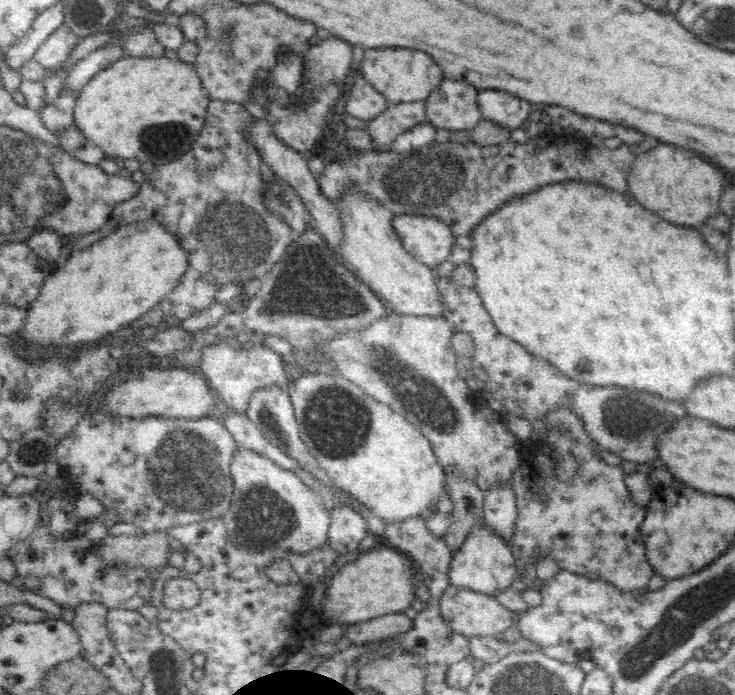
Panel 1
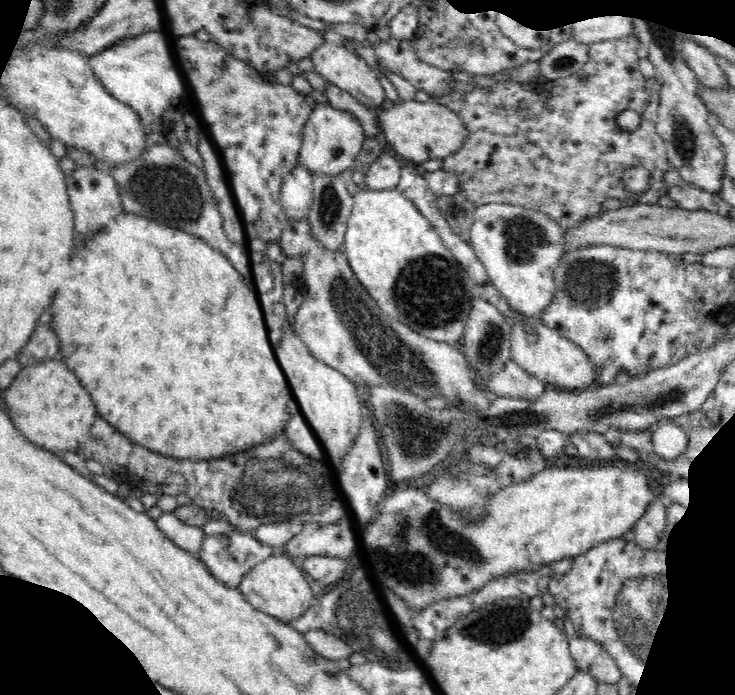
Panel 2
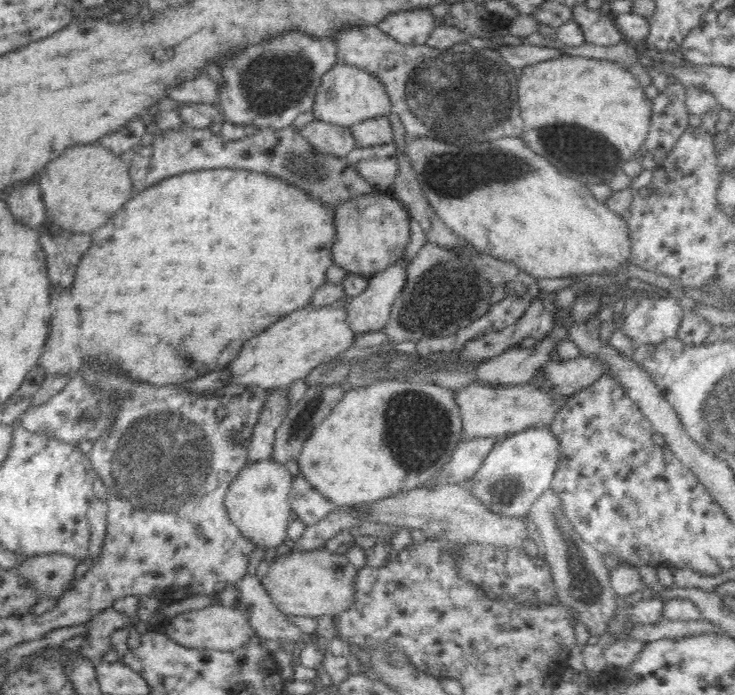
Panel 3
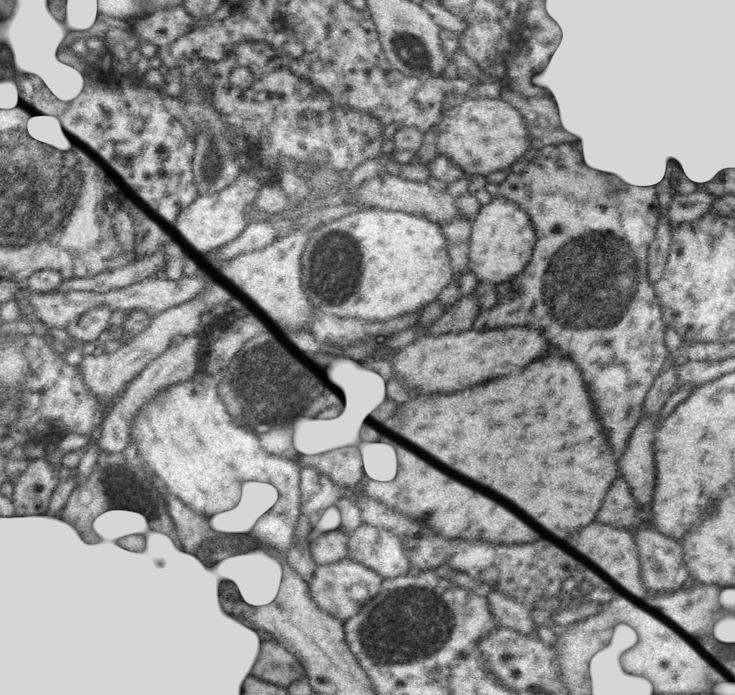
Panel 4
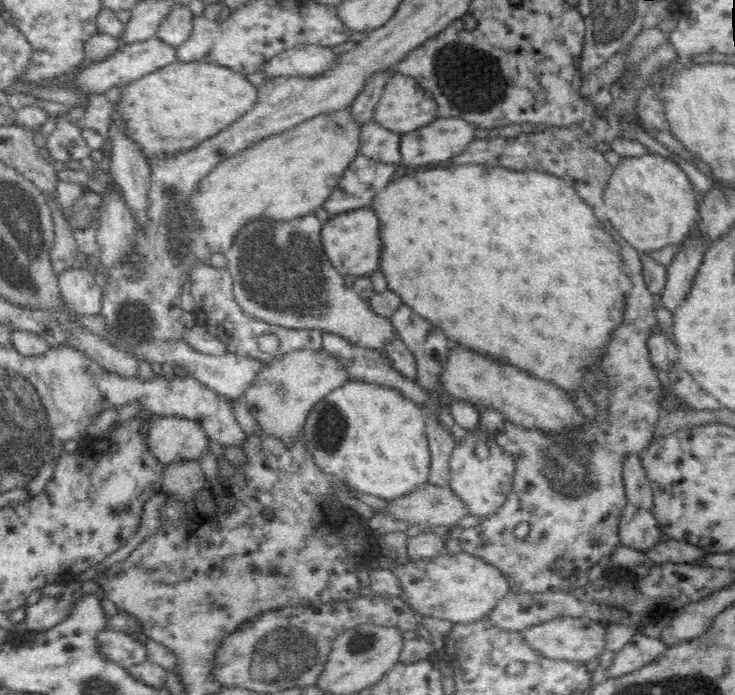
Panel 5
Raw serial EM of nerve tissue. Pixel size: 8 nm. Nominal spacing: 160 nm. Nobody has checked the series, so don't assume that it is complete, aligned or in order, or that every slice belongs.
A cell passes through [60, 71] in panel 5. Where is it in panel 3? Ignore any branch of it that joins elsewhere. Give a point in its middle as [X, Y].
[677, 9]

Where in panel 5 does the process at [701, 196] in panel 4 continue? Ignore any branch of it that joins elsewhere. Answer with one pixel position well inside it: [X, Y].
[640, 530]

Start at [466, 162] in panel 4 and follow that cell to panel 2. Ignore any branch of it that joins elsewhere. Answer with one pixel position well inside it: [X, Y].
[420, 131]

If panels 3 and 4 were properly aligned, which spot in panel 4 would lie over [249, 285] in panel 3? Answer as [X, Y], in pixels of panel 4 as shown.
[458, 446]

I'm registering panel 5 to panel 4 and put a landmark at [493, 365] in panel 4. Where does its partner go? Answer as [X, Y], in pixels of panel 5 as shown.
[496, 369]

